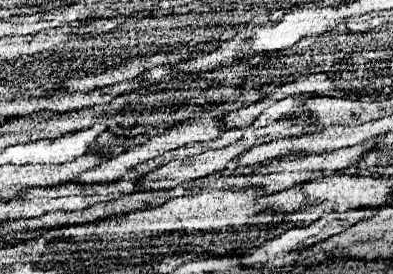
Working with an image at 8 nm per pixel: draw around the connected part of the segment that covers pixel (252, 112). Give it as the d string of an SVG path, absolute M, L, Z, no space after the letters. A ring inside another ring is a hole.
M257 102L240 108L239 110L228 114L225 119L225 125L229 129L247 128L251 126L259 115L263 113L263 109L257 111Z

